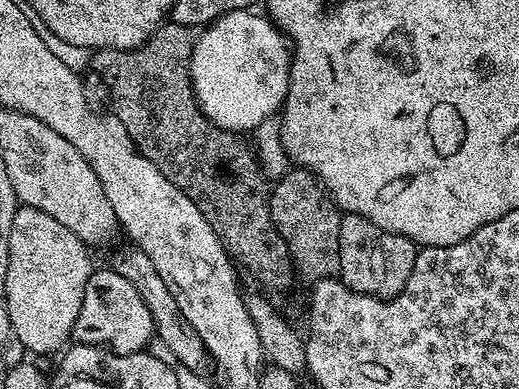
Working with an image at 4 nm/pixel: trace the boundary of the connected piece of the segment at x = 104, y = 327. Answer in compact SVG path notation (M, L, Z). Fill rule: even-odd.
M95 269L85 285L85 297L81 297L81 313L77 313L71 334L75 343L106 347L119 355L134 355L142 352L152 342L155 322L149 313L149 305L141 301L141 293L133 289L129 280L118 275L114 269Z

